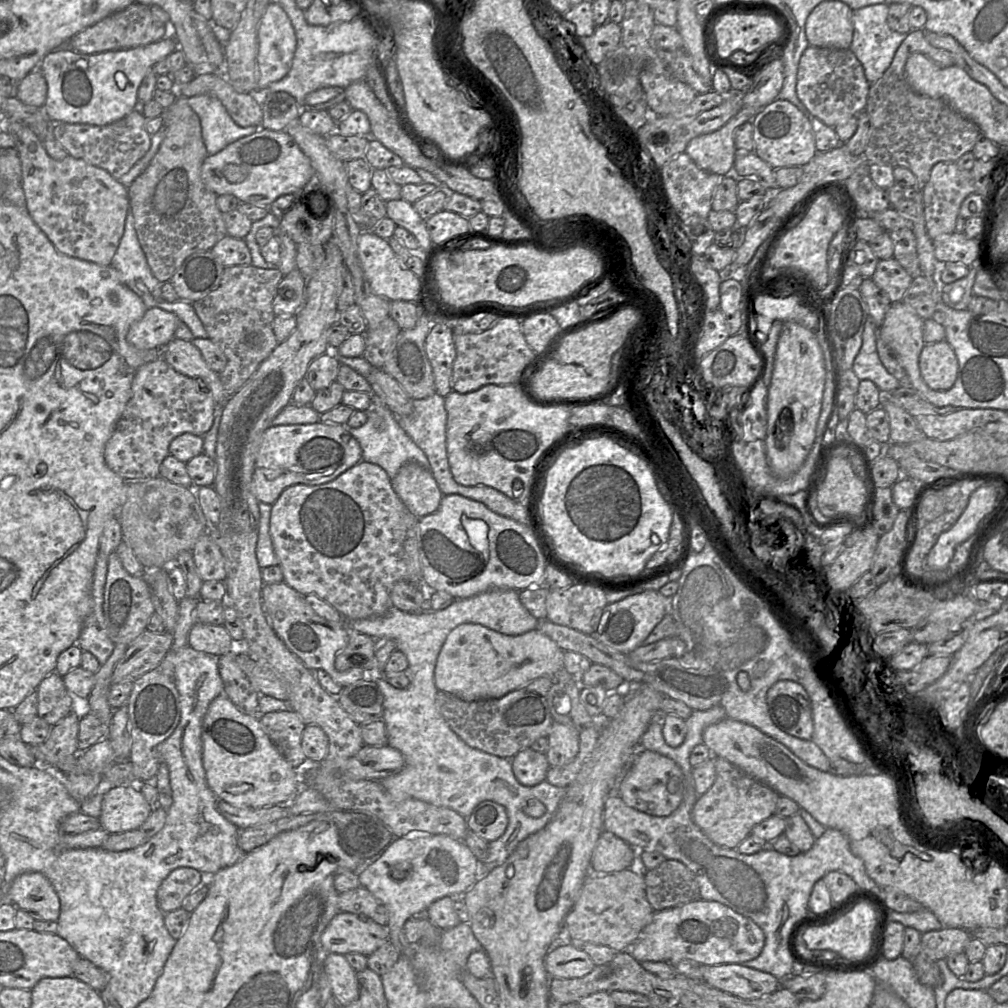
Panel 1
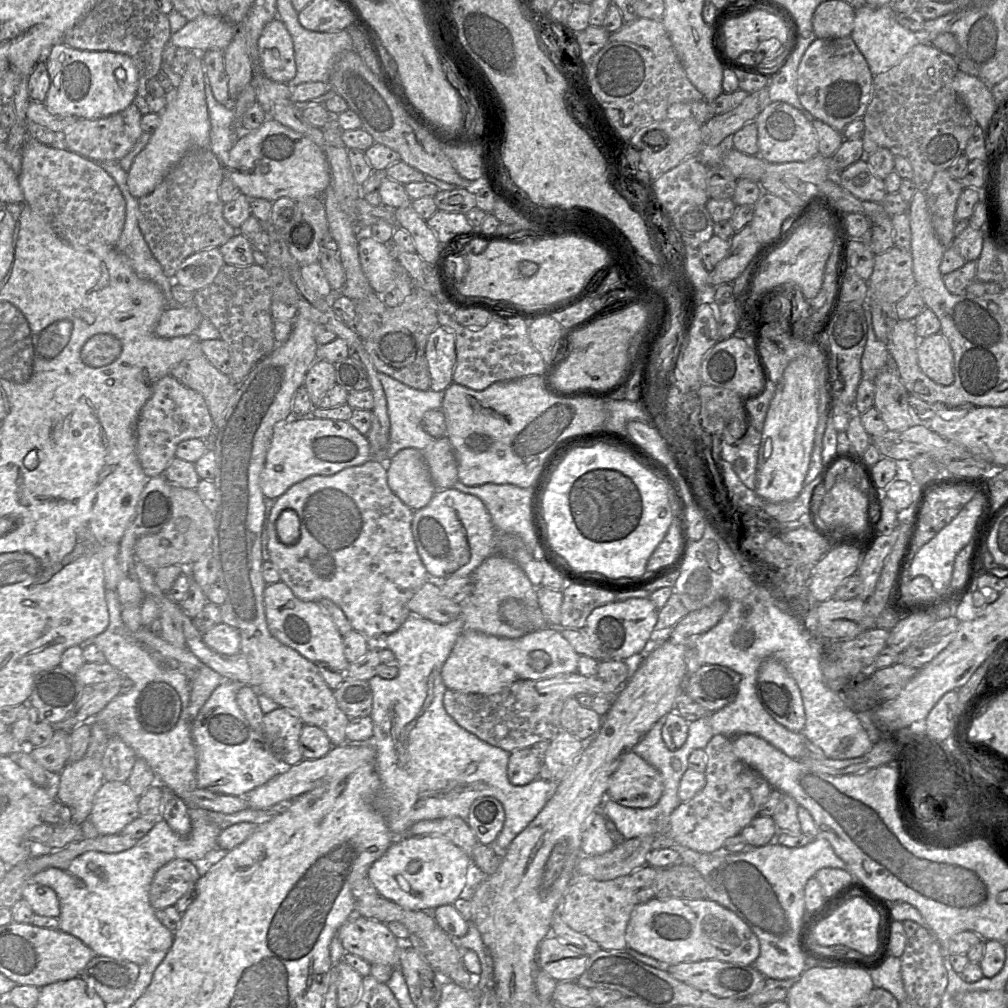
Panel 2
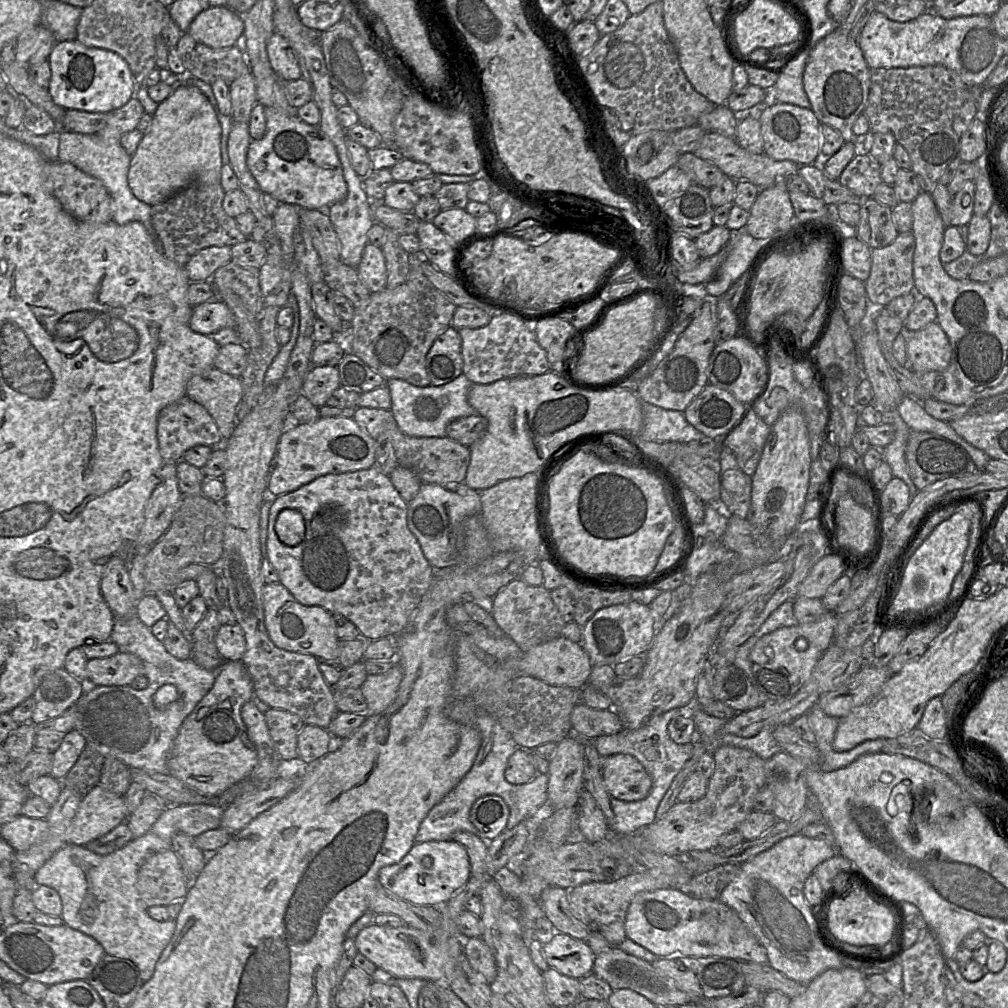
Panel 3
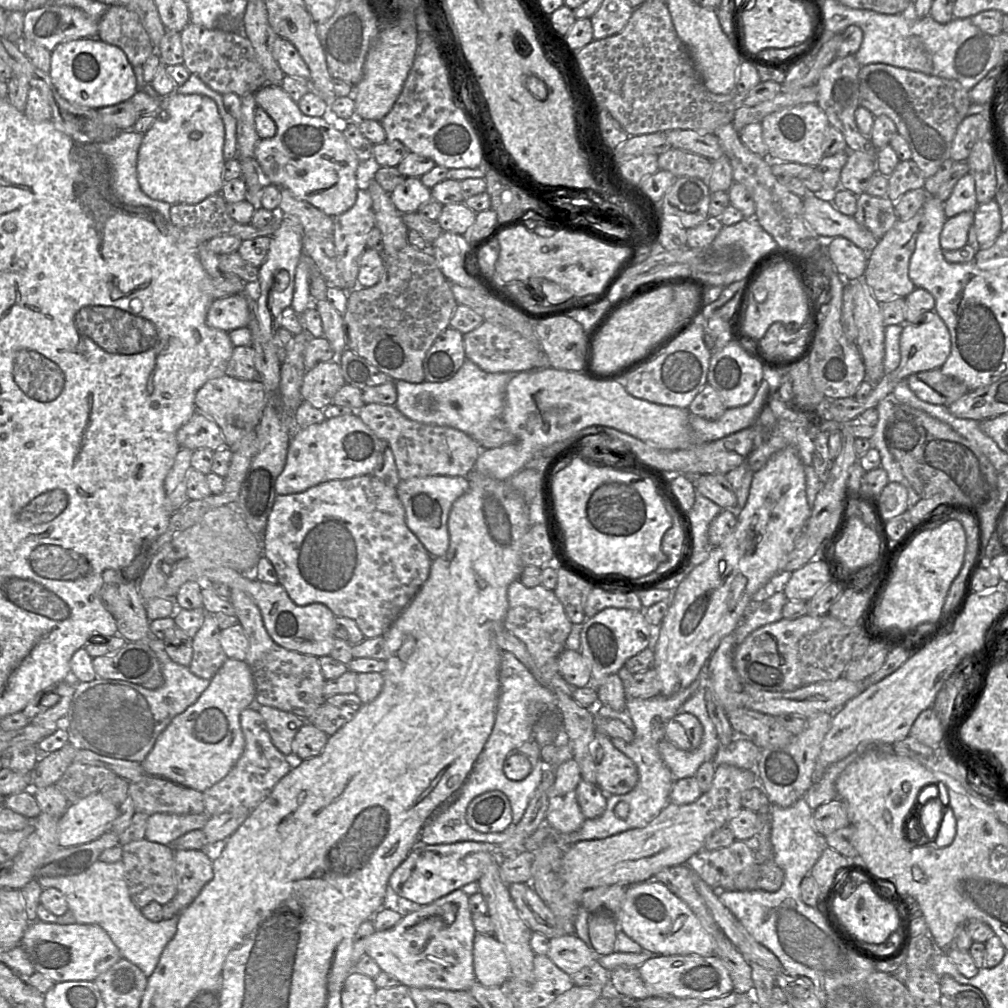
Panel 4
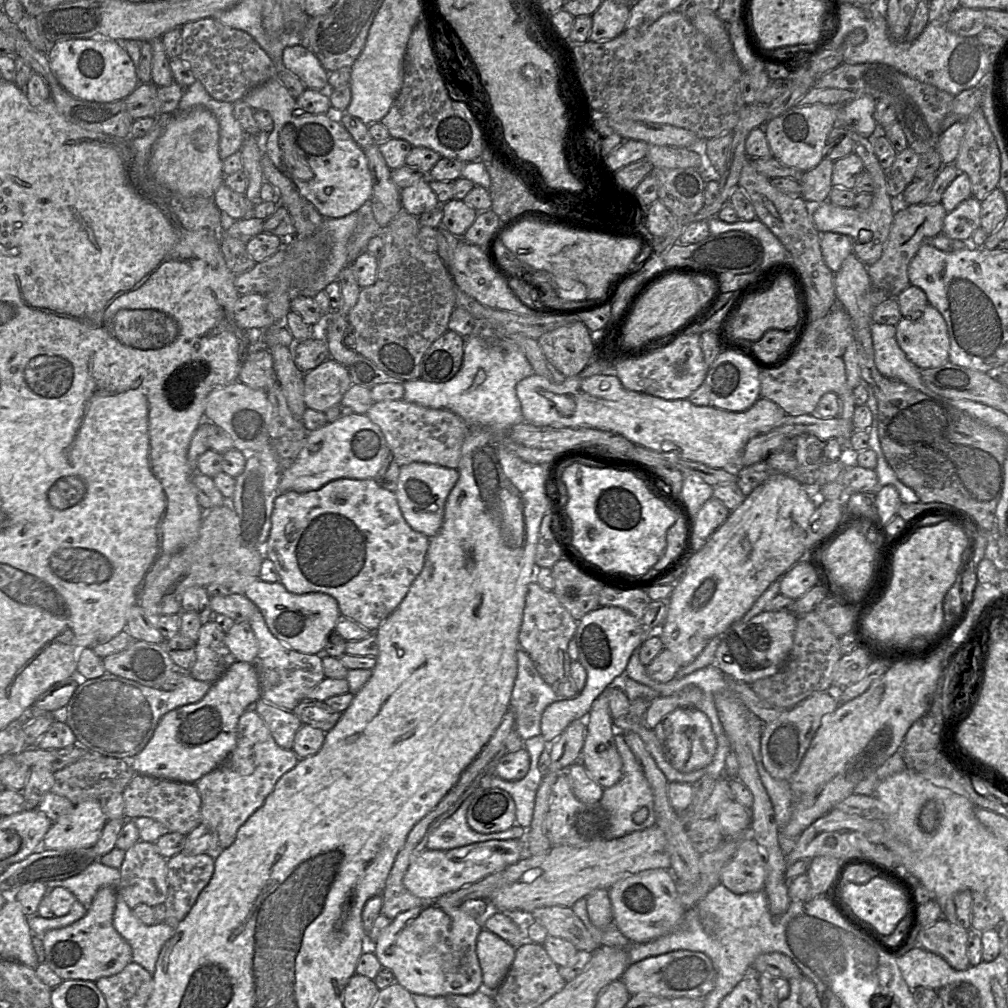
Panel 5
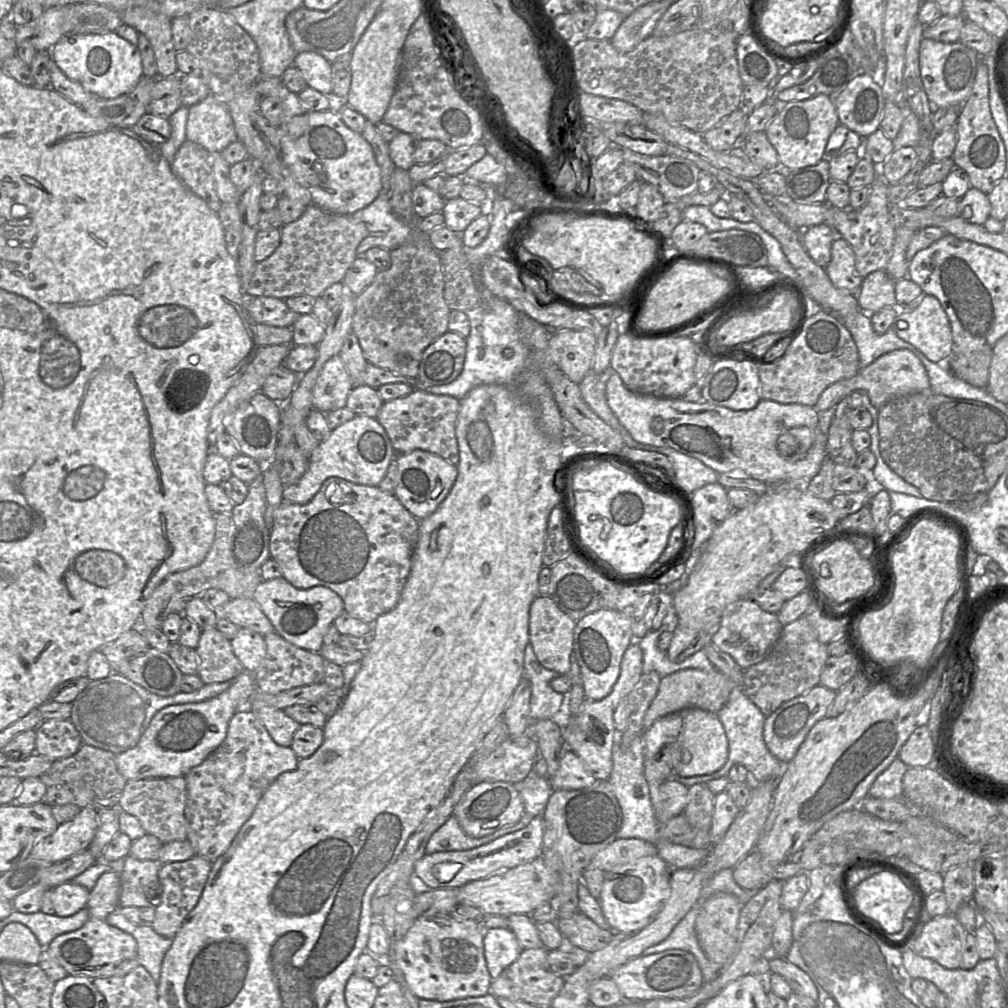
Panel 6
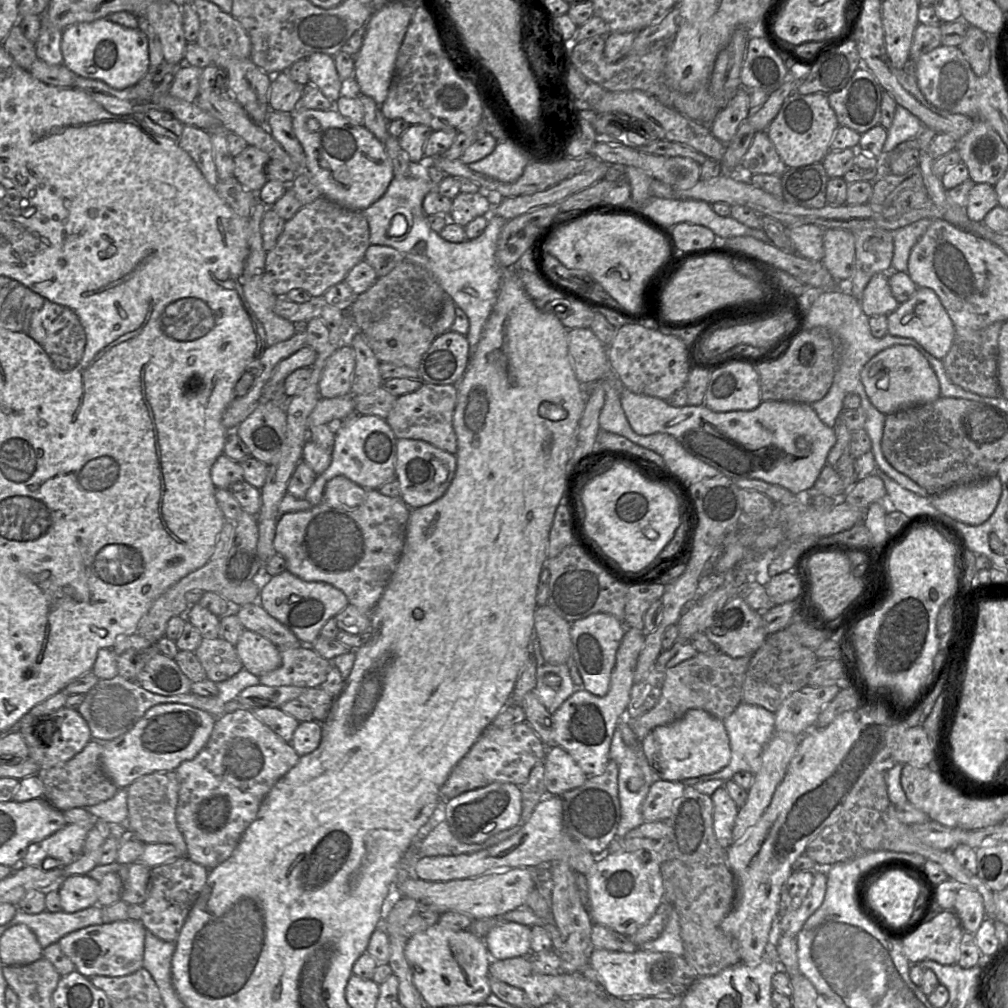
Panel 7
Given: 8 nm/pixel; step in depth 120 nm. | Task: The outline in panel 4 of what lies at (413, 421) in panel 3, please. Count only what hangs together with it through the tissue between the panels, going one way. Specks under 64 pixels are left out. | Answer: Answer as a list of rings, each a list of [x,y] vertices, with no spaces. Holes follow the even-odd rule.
[[[465,359],[456,374],[445,382],[409,383],[396,380],[395,407],[408,419],[429,425],[447,426],[474,435],[494,418],[501,418],[505,408],[505,391],[516,373],[488,373]]]

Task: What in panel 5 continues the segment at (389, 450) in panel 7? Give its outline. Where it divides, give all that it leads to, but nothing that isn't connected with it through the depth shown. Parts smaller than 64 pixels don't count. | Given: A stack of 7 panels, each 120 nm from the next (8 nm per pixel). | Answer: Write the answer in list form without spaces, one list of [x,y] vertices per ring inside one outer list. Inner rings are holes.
[[[352,413],[309,432],[303,448],[291,466],[283,469],[279,493],[318,490],[340,478],[374,479],[388,455],[388,445],[380,428],[366,414]]]

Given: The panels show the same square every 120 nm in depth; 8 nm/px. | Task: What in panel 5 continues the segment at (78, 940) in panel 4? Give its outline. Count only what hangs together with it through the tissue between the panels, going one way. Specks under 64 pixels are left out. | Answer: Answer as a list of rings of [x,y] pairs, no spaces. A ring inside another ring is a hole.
[[[100,888],[85,916],[64,928],[46,932],[42,938],[44,962],[62,980],[97,981],[121,972],[132,962],[132,948],[113,925],[117,889]]]

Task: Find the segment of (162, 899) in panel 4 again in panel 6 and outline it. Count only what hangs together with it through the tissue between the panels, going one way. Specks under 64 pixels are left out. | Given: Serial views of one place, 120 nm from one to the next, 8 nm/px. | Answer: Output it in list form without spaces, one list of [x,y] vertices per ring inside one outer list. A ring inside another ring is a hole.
[[[126,856],[123,871],[119,874],[119,906],[157,907],[162,897],[159,879],[162,865],[157,860],[139,860]]]

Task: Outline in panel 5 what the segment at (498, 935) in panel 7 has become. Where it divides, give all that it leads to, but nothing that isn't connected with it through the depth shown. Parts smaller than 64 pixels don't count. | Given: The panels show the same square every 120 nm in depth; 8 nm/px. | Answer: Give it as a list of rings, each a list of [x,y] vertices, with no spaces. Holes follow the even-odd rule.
[[[483,929],[476,944],[482,970],[483,991],[493,992],[505,979],[516,954],[516,948],[489,930]]]

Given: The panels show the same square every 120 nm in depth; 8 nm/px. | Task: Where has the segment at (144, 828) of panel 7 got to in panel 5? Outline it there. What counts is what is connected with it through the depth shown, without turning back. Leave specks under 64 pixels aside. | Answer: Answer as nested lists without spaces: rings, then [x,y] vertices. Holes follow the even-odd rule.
[[[135,774],[123,791],[126,819],[151,818],[169,832],[188,835],[201,824],[201,797],[195,783]]]

